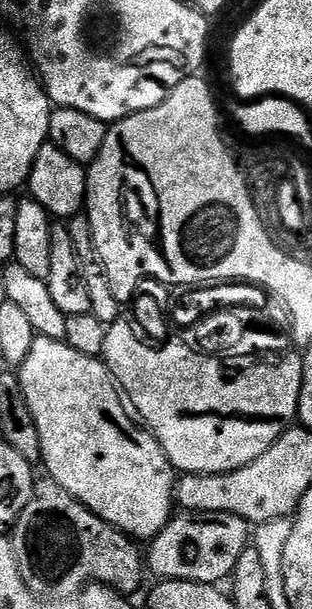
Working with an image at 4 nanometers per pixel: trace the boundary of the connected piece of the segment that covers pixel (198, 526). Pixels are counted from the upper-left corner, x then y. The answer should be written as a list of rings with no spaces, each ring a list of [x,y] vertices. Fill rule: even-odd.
[[[178,513],[171,518],[166,527],[149,544],[148,567],[158,574],[159,580],[179,579],[180,581],[196,581],[197,583],[221,584],[221,579],[229,580],[236,569],[236,561],[240,561],[240,553],[251,542],[252,527],[245,519],[232,513]]]

